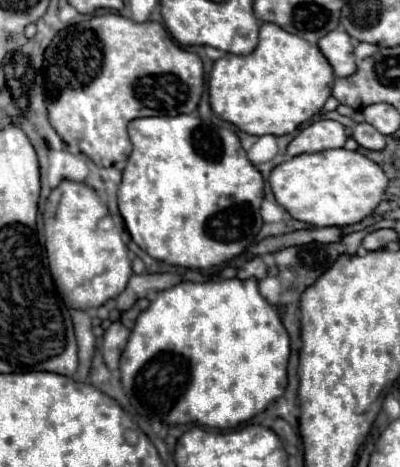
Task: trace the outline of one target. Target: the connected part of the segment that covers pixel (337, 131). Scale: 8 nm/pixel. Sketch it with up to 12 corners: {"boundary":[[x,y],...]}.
{"boundary":[[318,120],[300,130],[288,156],[342,148],[344,126]]}

